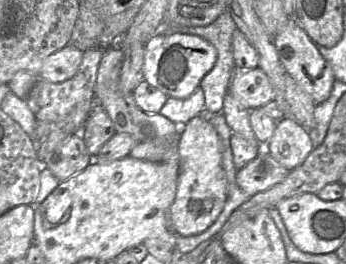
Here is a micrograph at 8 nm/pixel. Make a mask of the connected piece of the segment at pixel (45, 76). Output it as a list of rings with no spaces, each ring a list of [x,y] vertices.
[[[67,44],[44,59],[38,78],[52,83],[72,78],[79,69],[83,53],[73,44]]]

